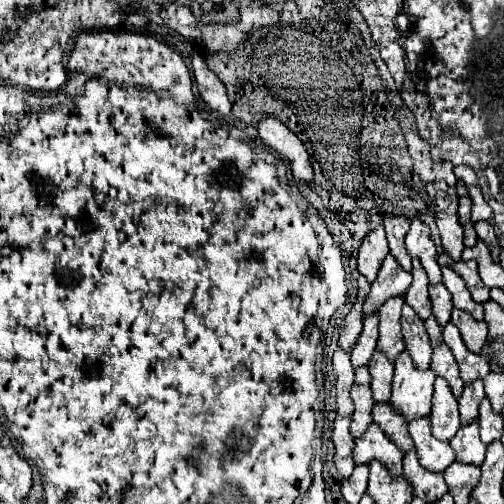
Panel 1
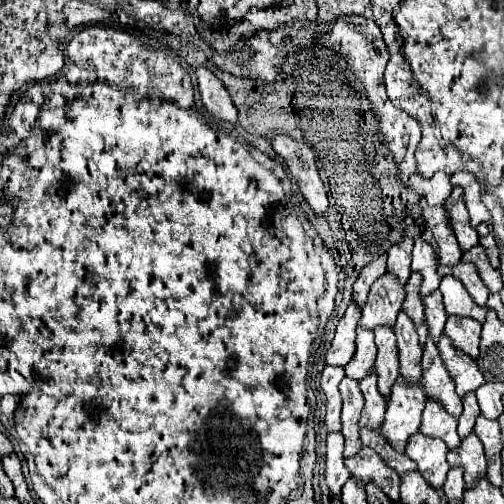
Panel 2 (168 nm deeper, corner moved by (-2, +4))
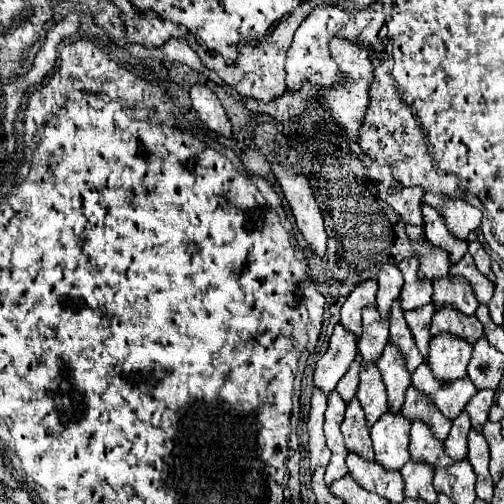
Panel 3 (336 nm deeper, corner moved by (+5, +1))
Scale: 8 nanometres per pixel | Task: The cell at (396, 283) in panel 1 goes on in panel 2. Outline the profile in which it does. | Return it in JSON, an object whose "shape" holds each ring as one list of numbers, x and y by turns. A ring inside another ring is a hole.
{"shape":[[391,274,375,280,369,292,369,300,361,310,363,316,359,320,359,326,367,330,375,330,377,326,393,326,401,310,403,296,405,288]]}

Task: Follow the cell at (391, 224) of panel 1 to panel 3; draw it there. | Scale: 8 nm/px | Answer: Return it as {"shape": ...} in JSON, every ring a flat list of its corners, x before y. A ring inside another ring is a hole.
{"shape":[[394,263,384,265,378,273,378,295,376,295,376,305,382,317,390,315,392,303,400,297,400,287,402,287,402,275,398,265]]}

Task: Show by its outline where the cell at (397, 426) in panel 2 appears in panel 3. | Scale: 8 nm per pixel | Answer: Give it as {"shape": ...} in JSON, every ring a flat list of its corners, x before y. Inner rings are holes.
{"shape":[[386,411,372,427,370,427,370,437,374,443,374,453,376,461,388,469,400,469,408,459,408,441,410,441,410,419,404,419,404,415,398,411,392,415,392,411]]}

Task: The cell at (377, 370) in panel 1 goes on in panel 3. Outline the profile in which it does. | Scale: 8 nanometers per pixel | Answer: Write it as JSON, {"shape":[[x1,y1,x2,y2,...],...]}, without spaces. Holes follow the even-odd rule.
{"shape":[[356,397,348,403,346,419,342,423,342,435,344,435,348,451,362,455,364,459,374,459,372,441,370,441,370,427,364,419,364,409,360,407,360,401]]}

